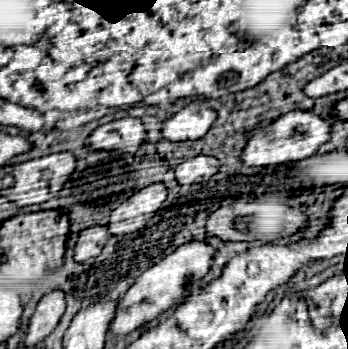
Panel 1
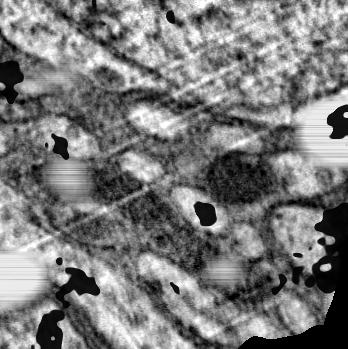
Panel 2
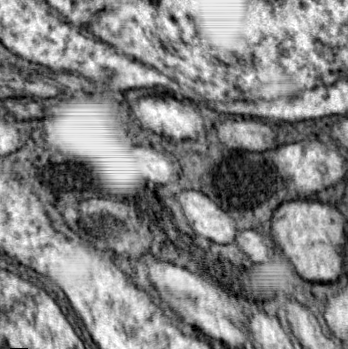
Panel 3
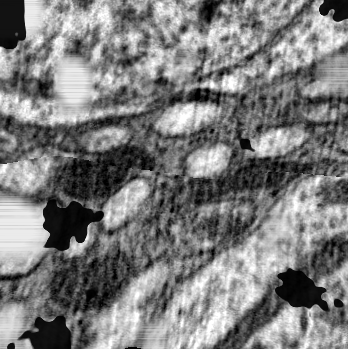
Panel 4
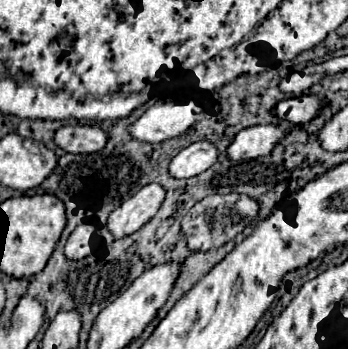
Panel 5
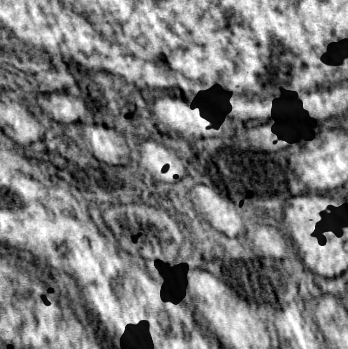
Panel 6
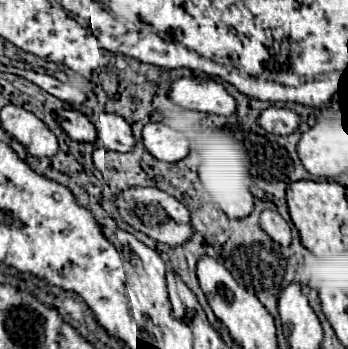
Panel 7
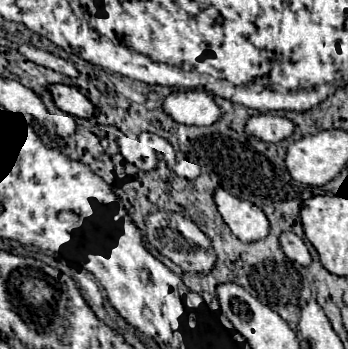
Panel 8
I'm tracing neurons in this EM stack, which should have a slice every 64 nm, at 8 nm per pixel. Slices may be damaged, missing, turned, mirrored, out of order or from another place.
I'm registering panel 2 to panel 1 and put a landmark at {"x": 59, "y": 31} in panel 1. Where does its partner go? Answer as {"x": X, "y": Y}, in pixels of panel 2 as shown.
{"x": 303, "y": 24}

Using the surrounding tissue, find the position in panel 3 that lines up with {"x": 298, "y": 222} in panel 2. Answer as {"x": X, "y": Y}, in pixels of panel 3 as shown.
{"x": 297, "y": 223}

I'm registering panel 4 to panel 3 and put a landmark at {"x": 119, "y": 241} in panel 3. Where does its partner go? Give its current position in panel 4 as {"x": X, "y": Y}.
{"x": 211, "y": 239}

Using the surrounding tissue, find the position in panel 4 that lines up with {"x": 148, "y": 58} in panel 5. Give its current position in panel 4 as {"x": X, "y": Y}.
{"x": 161, "y": 63}

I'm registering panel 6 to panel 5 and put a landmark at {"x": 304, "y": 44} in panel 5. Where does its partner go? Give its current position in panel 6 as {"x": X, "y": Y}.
{"x": 35, "y": 43}

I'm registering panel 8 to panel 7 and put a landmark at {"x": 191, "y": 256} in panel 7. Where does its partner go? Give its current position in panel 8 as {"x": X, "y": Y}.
{"x": 204, "y": 278}

